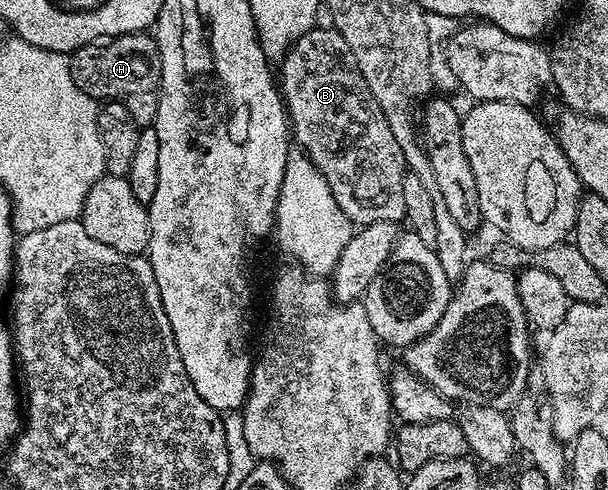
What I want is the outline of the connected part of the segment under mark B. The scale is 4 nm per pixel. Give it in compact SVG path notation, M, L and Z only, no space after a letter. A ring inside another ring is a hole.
M333 28L309 30L304 36L293 39L285 58L281 59L280 66L282 66L280 93L286 104L286 113L290 120L293 141L296 143L297 149L310 158L312 164L324 176L324 180L328 184L336 204L340 204L344 216L348 216L351 223L357 224L359 227L376 224L377 222L401 223L406 217L404 192L402 191L402 176L407 173L404 152L400 152L400 144L396 144L396 136L392 136L392 128L388 128L388 120L384 120L384 112L380 108L380 104L376 104L376 96L372 96L372 92L368 89L368 84L360 72L360 64L356 64L356 56L352 56L352 48L348 48L348 40L344 40L344 36L340 36L340 32Z

